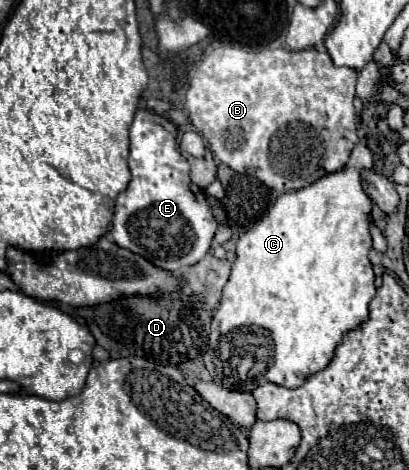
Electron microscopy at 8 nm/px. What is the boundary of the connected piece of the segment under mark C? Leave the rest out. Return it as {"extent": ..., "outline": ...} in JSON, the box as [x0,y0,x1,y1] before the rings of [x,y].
{"extent":[204,145,376,393],"outline":[[[356,145],[356,149],[352,151],[352,155],[350,155],[350,159],[348,159],[348,163],[342,171],[326,175],[326,177],[318,179],[316,183],[312,183],[310,187],[304,187],[300,191],[284,193],[282,197],[278,197],[268,210],[266,217],[262,217],[238,239],[238,243],[236,243],[236,261],[232,263],[230,277],[228,277],[224,289],[222,289],[220,305],[218,305],[214,317],[212,317],[208,349],[204,353],[204,365],[206,365],[214,383],[222,385],[224,389],[240,391],[240,393],[252,393],[256,389],[256,385],[266,385],[266,383],[274,383],[274,385],[280,385],[280,387],[286,387],[286,389],[300,387],[308,377],[312,377],[314,373],[318,373],[326,365],[330,365],[330,361],[334,359],[334,351],[336,351],[338,343],[342,341],[342,337],[346,333],[358,329],[366,321],[366,317],[370,313],[368,303],[372,301],[372,297],[376,293],[376,287],[374,287],[372,263],[368,259],[368,251],[372,247],[372,237],[370,237],[370,229],[368,229],[368,225],[370,225],[368,215],[372,213],[372,203],[370,203],[368,195],[362,189],[360,171],[370,169],[372,165],[374,165],[372,149],[368,145]]]}

